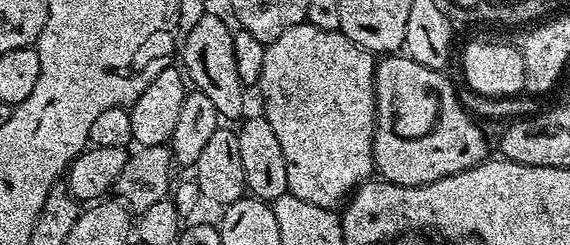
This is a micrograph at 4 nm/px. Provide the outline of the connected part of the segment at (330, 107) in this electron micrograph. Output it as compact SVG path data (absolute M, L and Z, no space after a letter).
M303 21L295 27L288 28L286 32L274 43L267 45L260 55L262 74L258 77L257 89L262 90L262 106L264 117L268 124L272 124L272 132L276 132L276 141L280 143L280 149L284 152L284 160L288 172L288 184L286 189L292 196L304 200L307 204L314 204L316 208L328 208L334 210L341 207L346 199L367 181L375 173L374 164L374 124L376 111L374 109L374 68L376 58L371 51L363 46L358 46L341 30L324 31L323 28L314 27L310 22Z

